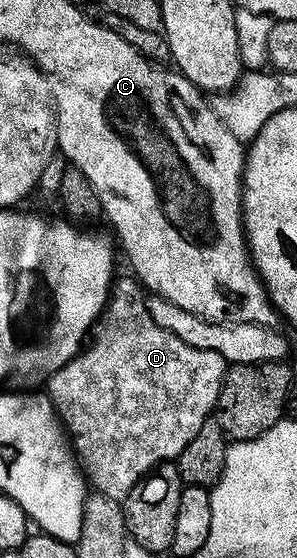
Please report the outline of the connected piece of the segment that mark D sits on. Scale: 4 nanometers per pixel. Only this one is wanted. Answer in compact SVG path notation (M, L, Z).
M128 278L116 284L92 336L93 344L91 339L67 365L52 372L47 388L81 470L98 492L118 501L157 464L176 460L190 441L204 432L205 418L214 414L227 370L226 359L219 352L193 348L165 330L141 300L138 280Z

